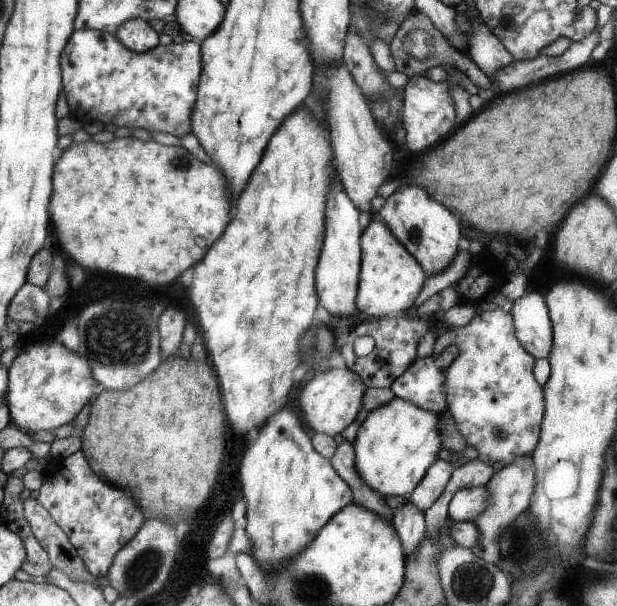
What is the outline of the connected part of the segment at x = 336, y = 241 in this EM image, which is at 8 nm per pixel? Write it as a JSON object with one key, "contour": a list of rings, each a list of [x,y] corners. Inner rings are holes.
{"contour":[[[341,182],[332,184],[332,196],[328,196],[328,236],[324,236],[324,252],[320,252],[320,268],[316,268],[316,290],[320,292],[319,305],[328,308],[332,316],[350,318],[358,312],[355,304],[359,292],[359,272],[362,249],[359,245],[363,229],[358,225],[359,211],[344,192]]]}

